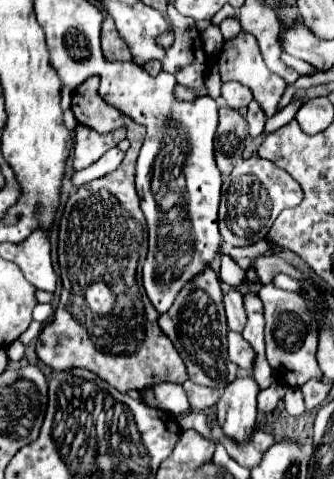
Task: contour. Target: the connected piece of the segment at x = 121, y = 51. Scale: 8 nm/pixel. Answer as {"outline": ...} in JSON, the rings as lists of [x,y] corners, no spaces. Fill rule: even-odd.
{"outline":[[[105,17],[105,21],[103,21],[101,49],[103,49],[103,57],[107,57],[107,61],[133,61],[131,49],[127,47],[127,43],[123,43],[123,39],[119,39],[119,31],[111,17]]]}

